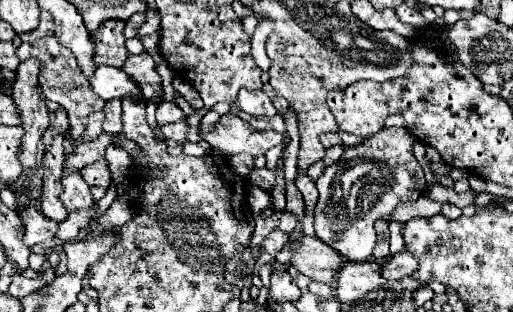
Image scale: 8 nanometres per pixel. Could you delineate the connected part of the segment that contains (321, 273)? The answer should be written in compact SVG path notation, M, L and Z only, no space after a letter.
M301 236L299 248L291 248L291 250L293 250L293 256L289 264L295 266L301 274L329 286L337 282L337 272L343 264L343 256L335 248L331 248L317 236L315 238Z

